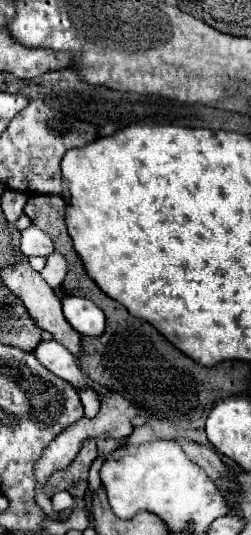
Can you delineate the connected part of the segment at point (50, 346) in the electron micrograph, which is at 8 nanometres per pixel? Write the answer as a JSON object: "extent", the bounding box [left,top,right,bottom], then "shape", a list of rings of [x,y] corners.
{"extent":[32,340,88,388],"shape":[[[56,340],[40,342],[36,346],[36,350],[32,350],[32,354],[40,360],[40,364],[44,368],[48,368],[52,374],[60,376],[62,380],[70,382],[72,386],[76,386],[76,388],[86,388],[88,386],[86,376],[82,374],[80,366],[78,366],[78,360]]]}

